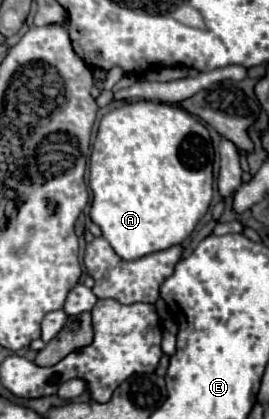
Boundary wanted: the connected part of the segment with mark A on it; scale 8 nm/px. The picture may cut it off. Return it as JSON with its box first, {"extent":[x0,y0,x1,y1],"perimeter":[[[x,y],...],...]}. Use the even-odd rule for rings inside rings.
{"extent":[90,100,214,260],"perimeter":[[[146,100],[114,108],[100,120],[90,154],[90,218],[102,228],[102,236],[122,260],[138,260],[180,244],[192,234],[212,202],[212,164],[214,146],[210,132],[182,108]]]}

